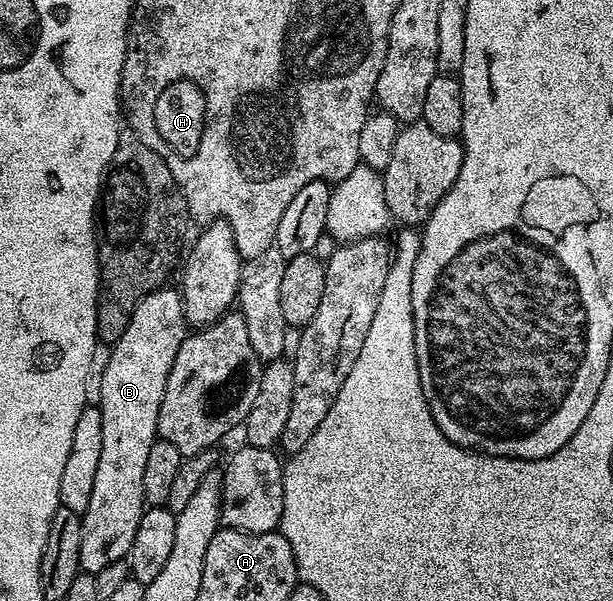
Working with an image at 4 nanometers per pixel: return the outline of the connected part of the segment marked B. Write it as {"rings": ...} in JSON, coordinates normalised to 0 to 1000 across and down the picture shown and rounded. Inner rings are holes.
{"rings":[[[277,479],[256,481],[222,509],[202,557],[196,557],[196,564],[183,576],[170,616],[163,649],[170,745],[163,750],[163,772],[157,782],[157,804],[150,810],[144,850],[132,855],[131,937],[132,952],[137,953],[162,953],[183,937],[207,932],[215,897],[222,897],[222,877],[235,852],[235,775],[241,770],[241,750],[248,750],[248,737],[258,727],[258,692],[261,671],[268,664],[268,644],[274,637],[281,604],[294,584],[294,571],[307,559],[297,489],[289,479]]]}

